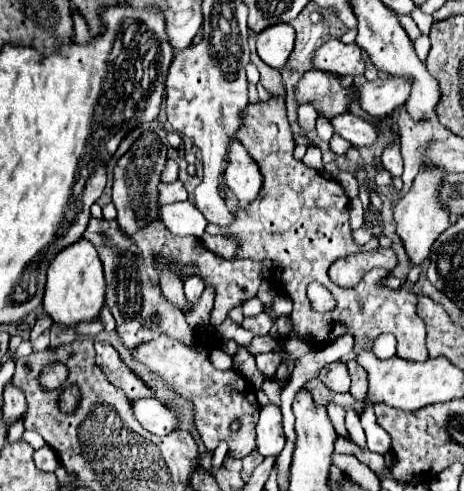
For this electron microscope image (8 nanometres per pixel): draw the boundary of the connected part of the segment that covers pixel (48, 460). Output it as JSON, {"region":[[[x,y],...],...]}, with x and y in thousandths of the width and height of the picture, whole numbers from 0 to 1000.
{"region":[[[91,908],[86,916],[73,921],[73,945],[82,957],[95,957],[95,961],[116,961],[129,949],[125,929],[108,908]]]}

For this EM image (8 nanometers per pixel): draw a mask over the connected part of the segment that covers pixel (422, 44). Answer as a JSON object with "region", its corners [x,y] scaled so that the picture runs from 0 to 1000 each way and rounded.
{"region":[[[909,71],[890,86],[894,106],[907,124],[916,124],[929,98],[922,71]]]}

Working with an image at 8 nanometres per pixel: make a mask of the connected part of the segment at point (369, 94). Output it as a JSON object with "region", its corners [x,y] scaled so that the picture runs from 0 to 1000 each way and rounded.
{"region":[[[858,159],[767,167],[767,208],[802,240],[836,236],[849,220],[866,216],[871,200],[879,200],[879,167],[862,167]]]}

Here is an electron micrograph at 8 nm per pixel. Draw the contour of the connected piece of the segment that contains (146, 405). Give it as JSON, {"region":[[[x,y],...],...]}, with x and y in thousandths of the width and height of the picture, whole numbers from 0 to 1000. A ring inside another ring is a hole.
{"region":[[[302,811],[280,823],[289,835],[289,851],[302,859],[302,868],[323,876],[328,884],[362,884],[375,876],[379,868],[375,839],[362,827],[353,827],[345,815]]]}

